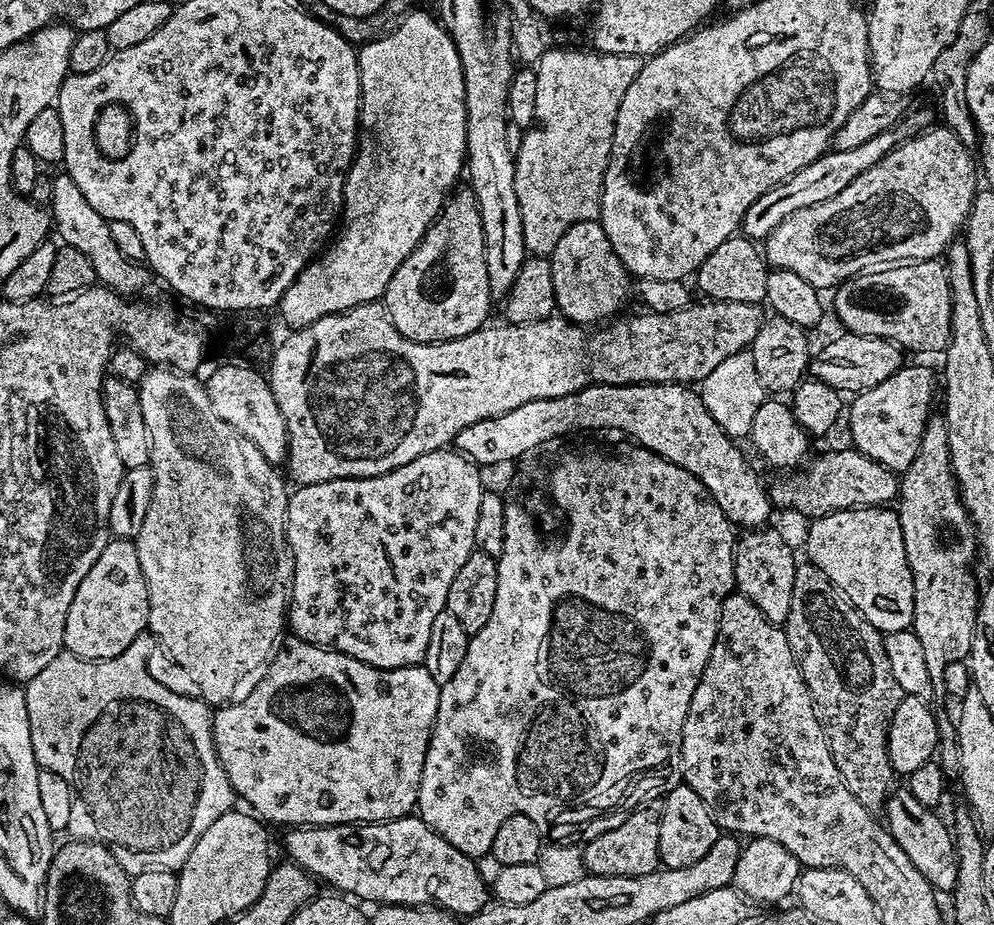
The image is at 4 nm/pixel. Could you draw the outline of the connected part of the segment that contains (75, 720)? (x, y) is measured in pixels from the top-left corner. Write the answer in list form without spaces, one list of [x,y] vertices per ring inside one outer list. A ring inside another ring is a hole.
[[[145,630],[138,634],[138,638],[134,638],[134,642],[130,642],[130,646],[126,646],[126,650],[122,650],[122,654],[109,660],[84,660],[80,656],[61,654],[58,658],[54,658],[54,662],[50,662],[50,666],[46,666],[44,671],[44,676],[48,679],[51,676],[61,676],[61,680],[37,678],[24,688],[37,764],[41,769],[66,778],[66,782],[72,785],[75,795],[79,799],[80,796],[84,799],[84,804],[88,807],[89,814],[92,815],[77,815],[75,817],[75,835],[85,840],[95,840],[97,844],[105,844],[112,852],[113,858],[124,867],[129,877],[142,874],[151,868],[179,870],[186,862],[190,850],[194,850],[194,842],[198,842],[198,838],[202,838],[202,834],[217,818],[222,818],[222,814],[233,811],[234,808],[232,787],[226,778],[223,766],[220,765],[220,759],[216,757],[209,705],[199,698],[191,700],[190,697],[183,696],[182,693],[175,692],[172,688],[167,688],[162,681],[155,680],[148,673],[148,659],[152,656],[152,647],[155,649],[157,644],[156,637]]]

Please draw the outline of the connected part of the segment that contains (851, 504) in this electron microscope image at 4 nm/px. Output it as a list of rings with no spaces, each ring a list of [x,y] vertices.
[[[847,447],[837,452],[824,452],[821,456],[813,455],[803,466],[787,474],[777,475],[780,477],[770,484],[773,505],[777,509],[793,508],[807,518],[819,518],[847,508],[891,505],[900,491],[897,473],[856,451],[855,447]]]

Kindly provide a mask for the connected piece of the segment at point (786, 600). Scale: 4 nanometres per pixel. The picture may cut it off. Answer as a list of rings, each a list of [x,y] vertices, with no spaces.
[[[772,526],[748,530],[743,535],[739,537],[736,545],[735,587],[739,595],[750,597],[768,615],[773,624],[783,626],[788,623],[790,598],[794,598],[794,574],[798,557],[784,541],[783,534],[775,532]]]

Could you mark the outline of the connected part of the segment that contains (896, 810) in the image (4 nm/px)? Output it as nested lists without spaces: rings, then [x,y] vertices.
[[[900,786],[884,803],[882,816],[886,821],[888,833],[895,838],[898,846],[902,846],[902,850],[906,850],[906,858],[910,858],[914,866],[918,866],[918,870],[937,893],[948,894],[955,888],[958,878],[956,848],[952,844],[949,825],[945,821],[943,824],[932,812],[935,811],[929,805],[923,804],[914,793],[908,791],[907,787]]]

